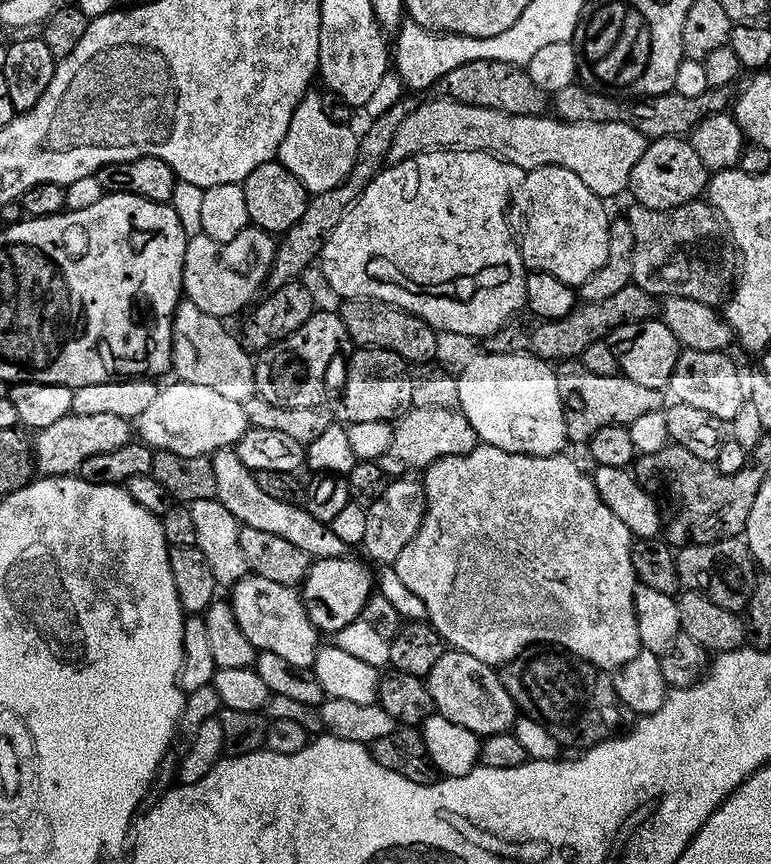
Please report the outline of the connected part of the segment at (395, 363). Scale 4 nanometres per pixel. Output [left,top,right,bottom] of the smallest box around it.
[339,348,412,425]

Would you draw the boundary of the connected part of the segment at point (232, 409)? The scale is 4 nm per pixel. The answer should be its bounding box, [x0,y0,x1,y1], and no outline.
[138,382,250,458]

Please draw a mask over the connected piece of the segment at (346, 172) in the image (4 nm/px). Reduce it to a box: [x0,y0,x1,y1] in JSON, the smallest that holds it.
[279,94,360,196]

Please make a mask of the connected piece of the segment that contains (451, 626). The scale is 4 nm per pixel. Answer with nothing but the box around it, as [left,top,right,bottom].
[394,446,642,674]

